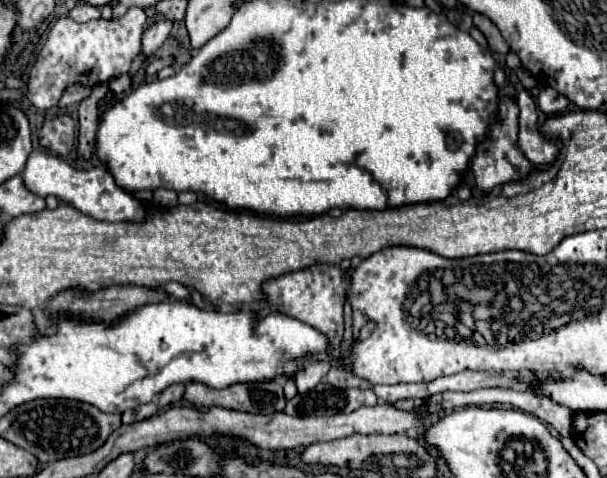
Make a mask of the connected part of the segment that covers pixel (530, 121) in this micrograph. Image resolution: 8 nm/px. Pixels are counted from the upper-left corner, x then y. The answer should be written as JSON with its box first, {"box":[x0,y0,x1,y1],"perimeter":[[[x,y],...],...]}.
{"box":[516,91,558,167],"perimeter":[[[520,91],[516,95],[516,103],[520,107],[520,119],[518,119],[518,149],[536,165],[536,167],[548,167],[556,155],[558,145],[552,141],[546,141],[540,135],[538,129],[538,111],[534,99],[528,95],[528,91]]]}

